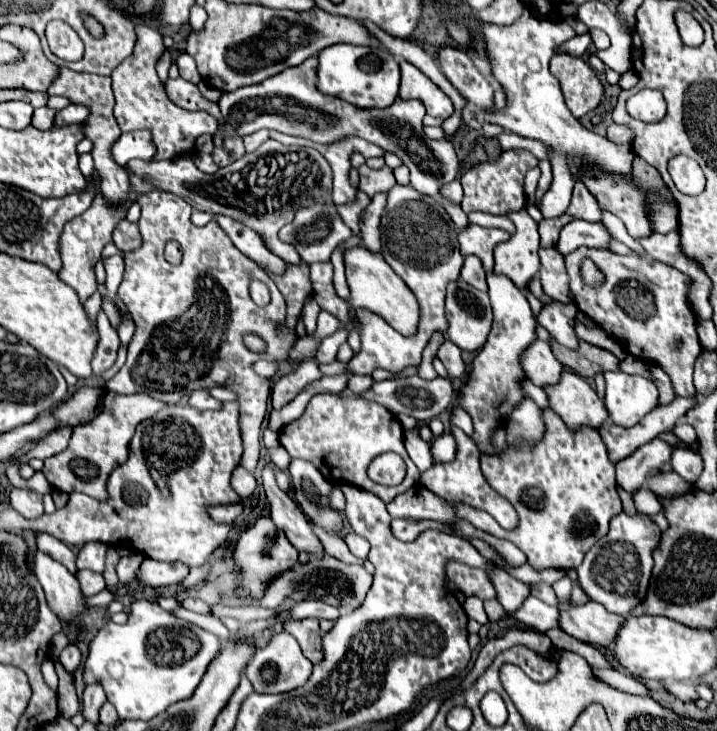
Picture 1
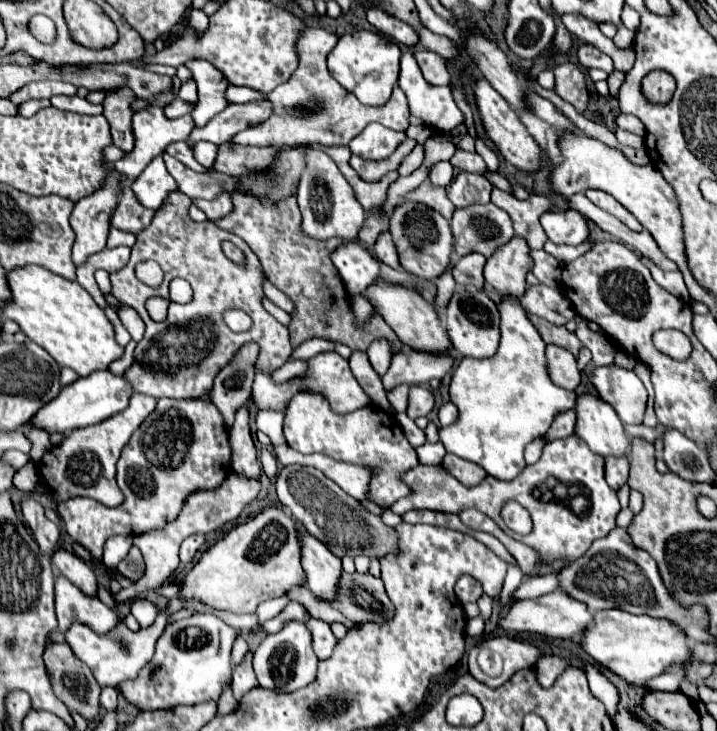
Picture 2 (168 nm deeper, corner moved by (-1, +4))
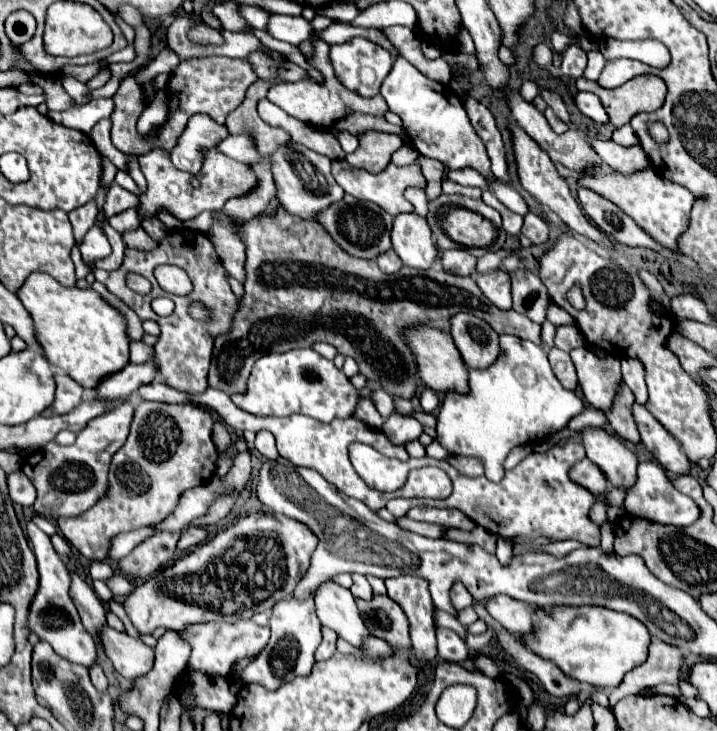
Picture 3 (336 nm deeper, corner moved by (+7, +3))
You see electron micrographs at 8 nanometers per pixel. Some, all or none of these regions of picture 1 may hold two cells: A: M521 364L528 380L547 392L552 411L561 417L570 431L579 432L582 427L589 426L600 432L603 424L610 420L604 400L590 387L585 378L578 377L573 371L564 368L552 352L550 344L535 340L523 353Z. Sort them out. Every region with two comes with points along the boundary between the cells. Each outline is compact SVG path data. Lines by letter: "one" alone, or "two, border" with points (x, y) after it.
A: two, border (564, 368), (559, 380), (555, 384), (544, 388)

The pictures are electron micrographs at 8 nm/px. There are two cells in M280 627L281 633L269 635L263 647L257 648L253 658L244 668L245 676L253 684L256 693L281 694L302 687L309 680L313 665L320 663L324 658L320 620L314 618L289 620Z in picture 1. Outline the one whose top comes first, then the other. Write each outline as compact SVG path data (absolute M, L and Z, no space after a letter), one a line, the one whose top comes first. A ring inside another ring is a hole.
M314 618L289 620L289 622L285 622L280 627L297 639L301 652L311 663L316 664L323 660L324 651L322 650L320 620Z
M281 630L281 633L279 632L277 635L269 635L263 647L257 648L253 658L244 668L244 672L250 683L253 684L254 692L281 694L293 691L296 687L302 687L309 680L313 665L301 652L297 639L287 631Z

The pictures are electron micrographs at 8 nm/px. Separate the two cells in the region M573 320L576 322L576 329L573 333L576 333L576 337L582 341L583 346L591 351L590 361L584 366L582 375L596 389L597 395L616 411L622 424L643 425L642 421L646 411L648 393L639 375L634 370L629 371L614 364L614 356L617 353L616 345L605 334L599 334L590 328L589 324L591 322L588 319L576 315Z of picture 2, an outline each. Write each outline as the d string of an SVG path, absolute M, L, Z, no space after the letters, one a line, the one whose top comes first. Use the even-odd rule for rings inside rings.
M576 315L573 320L576 322L573 333L576 333L576 337L582 341L583 346L591 351L590 361L584 366L582 375L587 378L594 373L595 369L613 365L614 356L617 353L616 345L605 334L599 334L590 328L591 322L585 317Z
M616 364L600 367L595 369L592 375L587 377L587 381L596 389L597 395L616 411L622 424L626 425L643 425L643 417L646 411L646 401L648 393L646 386L642 384L639 375L634 370L623 369Z

